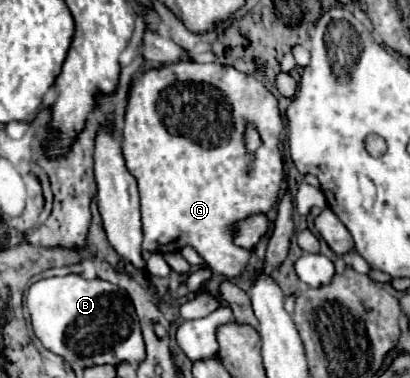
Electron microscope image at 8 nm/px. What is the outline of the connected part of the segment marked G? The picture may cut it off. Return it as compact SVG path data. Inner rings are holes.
M173 63L173 65L165 65L159 69L149 69L143 73L143 77L139 81L133 83L131 93L129 93L129 105L125 111L125 129L123 129L123 155L125 155L125 165L129 169L129 173L137 179L139 185L139 193L141 193L141 217L143 217L143 249L151 251L151 253L173 253L183 249L185 245L191 245L203 259L205 265L209 265L213 271L217 271L219 275L227 277L227 279L239 279L241 273L247 267L247 261L251 257L251 253L243 247L237 247L233 243L233 229L237 225L237 221L243 221L251 215L259 215L259 213L267 213L271 211L279 197L281 197L281 181L283 181L283 157L279 151L279 135L283 129L283 119L279 115L277 109L277 99L253 77L247 73L241 73L233 67L221 65L221 63ZM159 103L167 103L167 113L169 113L169 129L165 125L165 119L161 117L157 105ZM247 125L253 125L259 131L261 137L261 147L251 153L245 147L245 129Z

